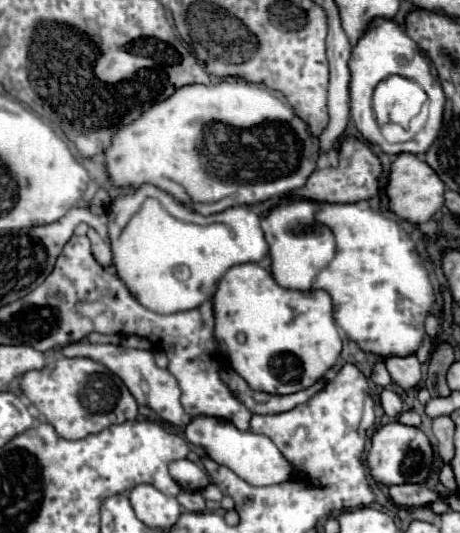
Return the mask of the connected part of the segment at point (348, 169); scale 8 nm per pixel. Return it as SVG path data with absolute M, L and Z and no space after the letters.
M346 137L340 145L340 165L338 169L322 169L322 171L314 171L314 175L310 175L308 183L294 191L294 195L298 197L306 197L312 201L326 201L326 203L356 203L356 201L364 201L370 199L378 193L378 175L382 173L382 165L380 159L370 151L370 147L366 143L362 143L360 139L354 137Z

